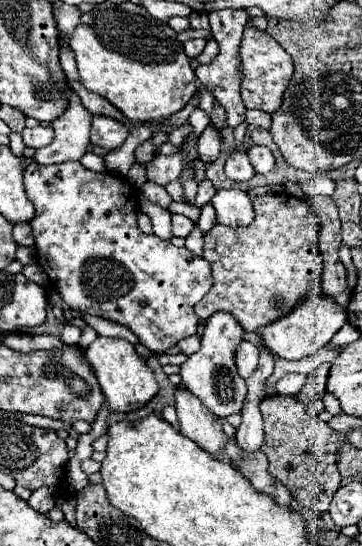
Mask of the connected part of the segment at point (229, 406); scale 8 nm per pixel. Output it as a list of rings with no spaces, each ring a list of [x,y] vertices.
[[[216,312],[208,322],[202,336],[202,348],[188,356],[188,360],[180,366],[182,384],[202,400],[202,404],[218,418],[228,418],[230,414],[238,414],[242,410],[246,398],[246,384],[238,376],[234,368],[234,346],[242,342],[242,326],[228,314]]]

